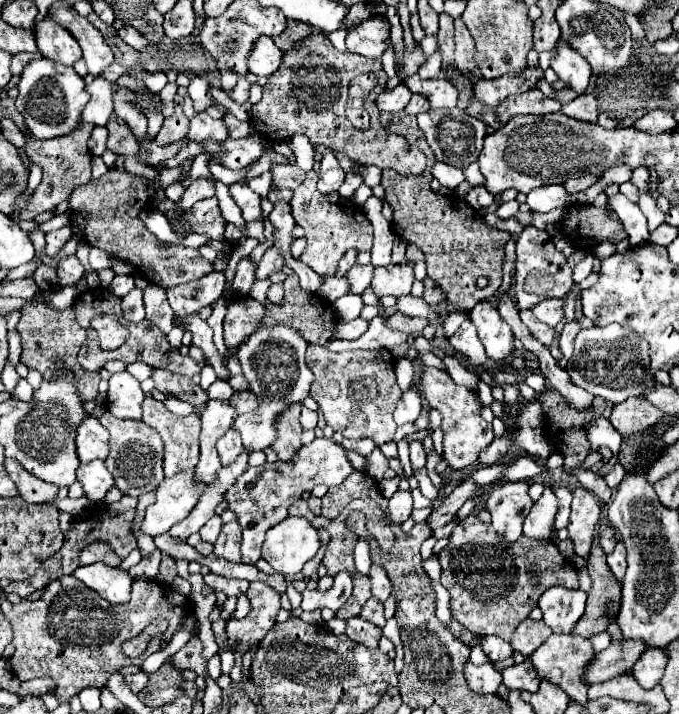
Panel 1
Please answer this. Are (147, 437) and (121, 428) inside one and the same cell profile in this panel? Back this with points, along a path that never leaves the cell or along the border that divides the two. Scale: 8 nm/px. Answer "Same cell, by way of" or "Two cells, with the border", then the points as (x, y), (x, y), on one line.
Same cell, by way of (134, 435)

